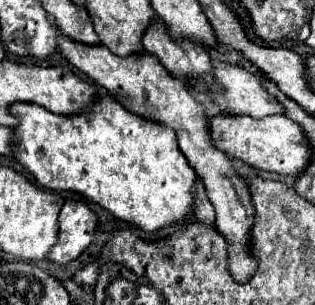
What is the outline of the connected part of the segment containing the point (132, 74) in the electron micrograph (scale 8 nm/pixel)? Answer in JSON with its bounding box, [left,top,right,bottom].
[58,34,256,282]

